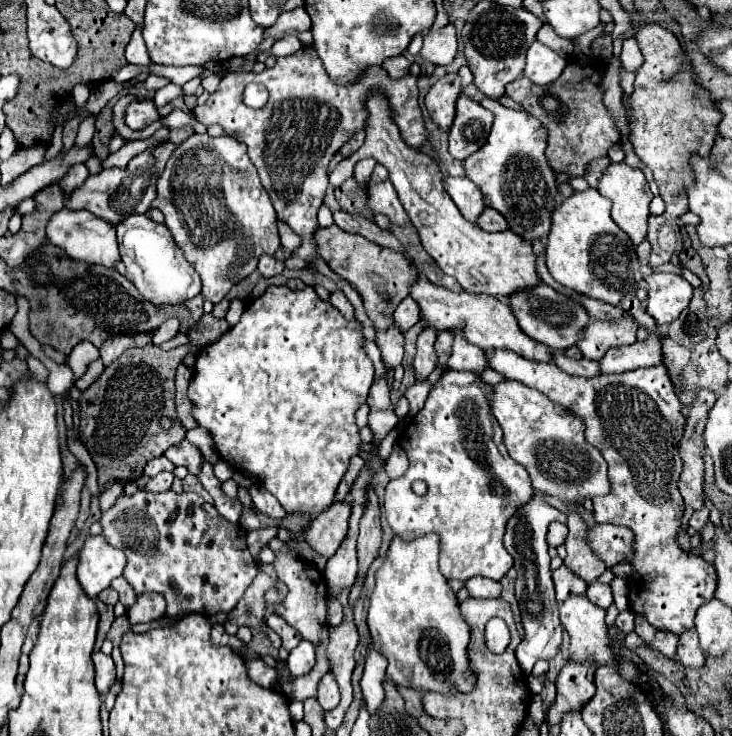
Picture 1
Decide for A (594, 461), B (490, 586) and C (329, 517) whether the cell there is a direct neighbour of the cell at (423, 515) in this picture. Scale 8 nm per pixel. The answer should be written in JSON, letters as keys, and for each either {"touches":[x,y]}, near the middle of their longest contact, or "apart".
{"A":{"touches":[505,445]},"B":{"touches":[483,576]},"C":"apart"}

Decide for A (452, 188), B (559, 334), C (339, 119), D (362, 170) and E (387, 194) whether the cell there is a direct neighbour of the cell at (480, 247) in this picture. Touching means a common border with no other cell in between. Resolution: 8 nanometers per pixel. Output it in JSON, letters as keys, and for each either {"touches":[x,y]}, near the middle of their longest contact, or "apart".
{"A":{"touches":[454,204]},"B":{"touches":[524,289]},"C":{"touches":[391,117]},"D":{"touches":[361,159]},"E":{"touches":[399,201]}}

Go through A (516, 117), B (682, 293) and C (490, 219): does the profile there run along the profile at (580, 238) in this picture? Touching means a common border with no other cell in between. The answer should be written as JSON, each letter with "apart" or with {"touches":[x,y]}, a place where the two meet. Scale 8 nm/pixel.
{"A":{"touches":[551,219]},"B":{"touches":[642,275]},"C":"apart"}

